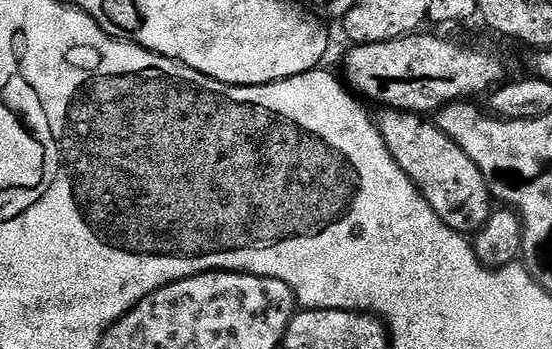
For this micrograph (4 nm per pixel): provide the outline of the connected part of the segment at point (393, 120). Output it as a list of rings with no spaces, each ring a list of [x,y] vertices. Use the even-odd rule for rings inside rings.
[[[385,109],[378,118],[380,135],[394,156],[394,160],[410,176],[413,184],[428,202],[434,203],[438,216],[453,228],[479,228],[490,220],[494,209],[494,199],[488,190],[478,164],[436,127],[435,121],[419,114]],[[436,190],[444,190],[436,198]]]

